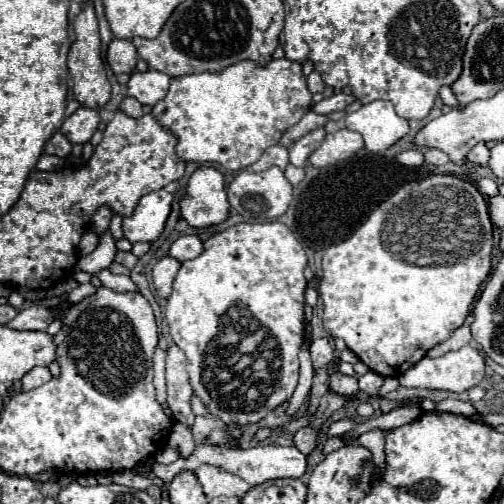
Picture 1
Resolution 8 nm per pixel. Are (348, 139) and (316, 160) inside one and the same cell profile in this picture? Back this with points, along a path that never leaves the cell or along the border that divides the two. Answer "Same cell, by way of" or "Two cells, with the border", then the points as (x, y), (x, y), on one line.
Same cell, by way of (334, 146)

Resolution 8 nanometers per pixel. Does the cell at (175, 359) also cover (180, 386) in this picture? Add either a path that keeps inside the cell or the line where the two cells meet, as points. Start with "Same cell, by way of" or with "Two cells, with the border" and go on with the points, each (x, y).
Same cell, by way of (179, 373)

